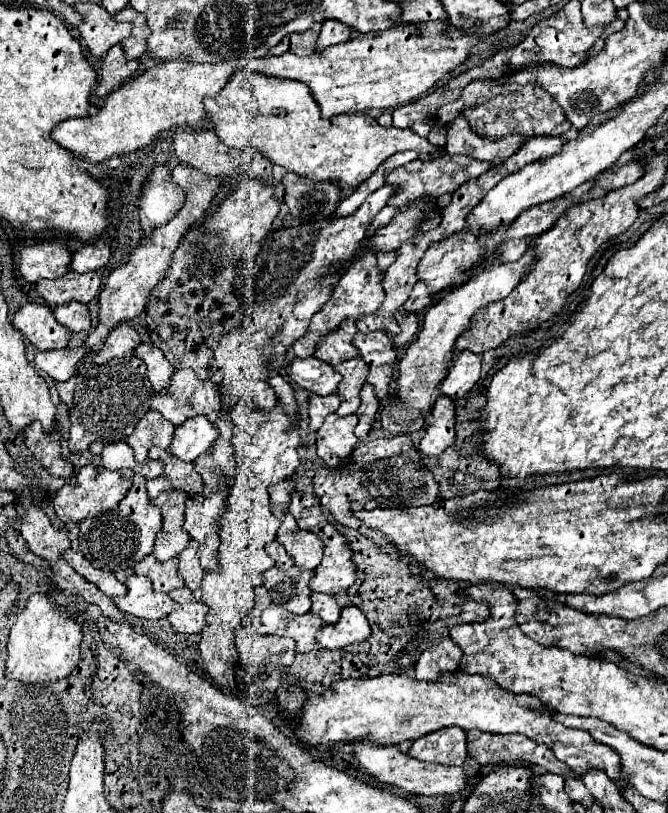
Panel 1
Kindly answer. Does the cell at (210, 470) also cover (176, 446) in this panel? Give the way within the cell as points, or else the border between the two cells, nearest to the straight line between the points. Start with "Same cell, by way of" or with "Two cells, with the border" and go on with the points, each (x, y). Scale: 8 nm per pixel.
Two cells, with the border (194, 462), (219, 437), (219, 431), (213, 426), (211, 418)

